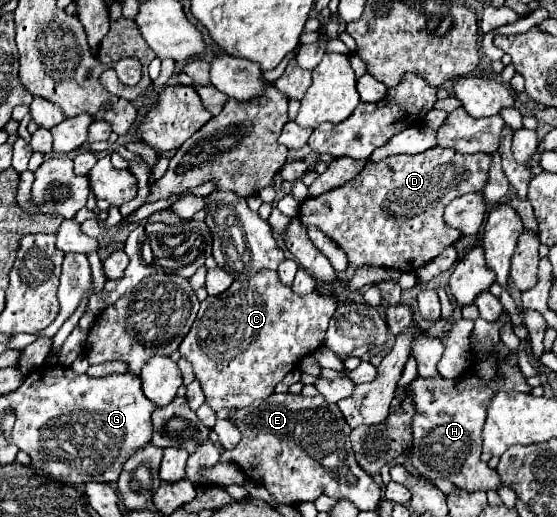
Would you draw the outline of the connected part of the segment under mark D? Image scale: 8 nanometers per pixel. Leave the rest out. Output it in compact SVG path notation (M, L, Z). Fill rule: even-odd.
M439 146L415 156L389 156L379 162L367 162L355 180L321 196L309 198L309 202L301 202L297 218L303 226L313 224L331 240L335 240L345 250L351 268L375 264L401 272L417 272L417 268L439 256L461 236L443 224L443 210L453 198L459 198L467 192L483 192L489 180L491 162L493 154L459 154L451 148Z

